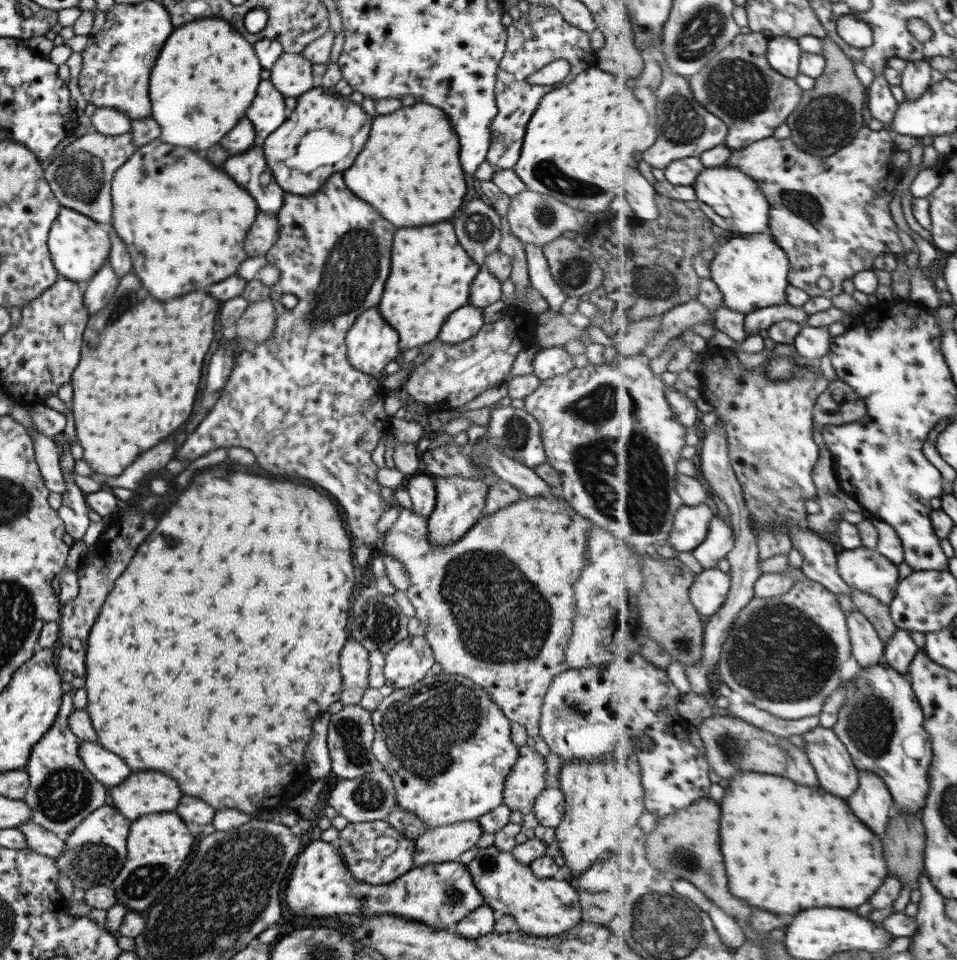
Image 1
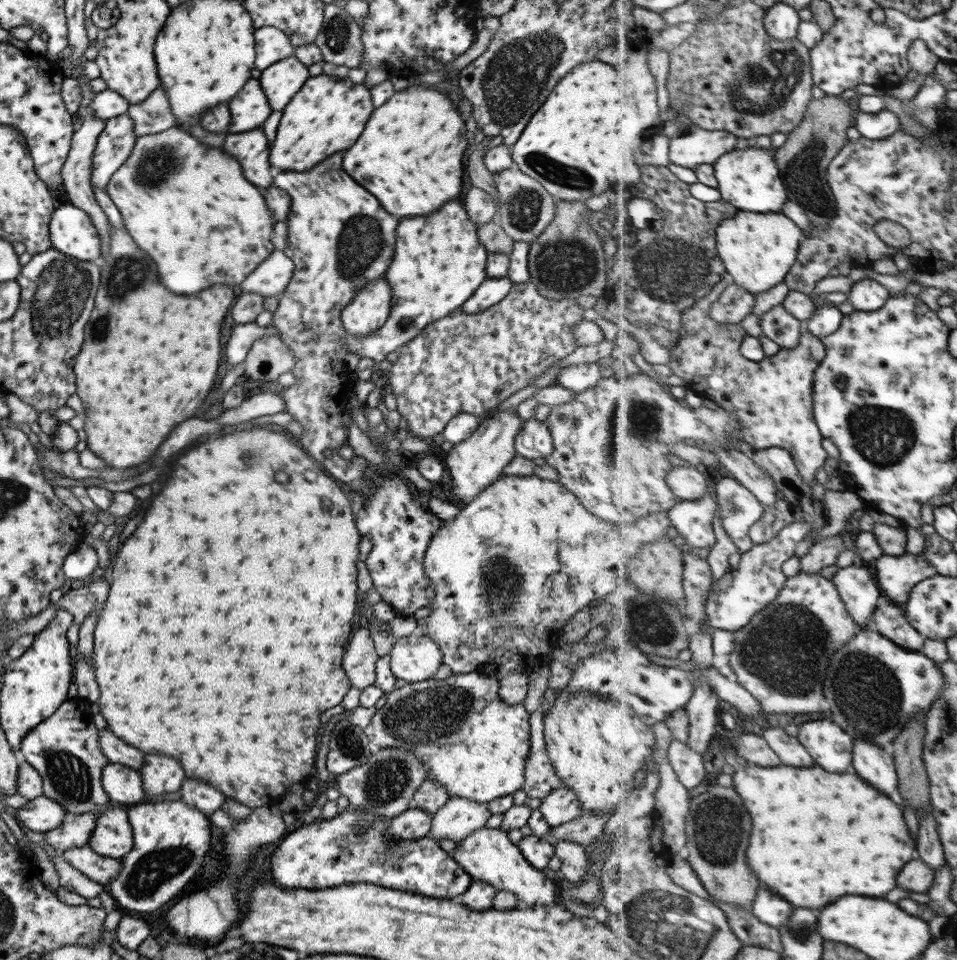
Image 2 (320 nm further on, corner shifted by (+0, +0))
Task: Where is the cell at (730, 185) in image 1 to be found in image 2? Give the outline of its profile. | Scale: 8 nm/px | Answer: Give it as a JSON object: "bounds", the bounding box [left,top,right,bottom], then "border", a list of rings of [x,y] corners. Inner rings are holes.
{"bounds":[714,147,788,214],"border":[[[747,147],[735,149],[723,155],[714,164],[717,178],[719,179],[718,190],[727,201],[737,209],[751,210],[761,214],[781,212],[783,205],[788,199],[787,187],[777,164],[775,152],[761,148]]]}

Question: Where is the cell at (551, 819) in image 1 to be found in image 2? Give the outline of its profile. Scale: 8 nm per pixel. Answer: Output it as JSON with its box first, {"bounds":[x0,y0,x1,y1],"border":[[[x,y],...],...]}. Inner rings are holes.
{"bounds":[538,786,583,827],"border":[[[563,786],[541,799],[538,810],[549,827],[567,823],[583,812],[579,808],[576,794]]]}

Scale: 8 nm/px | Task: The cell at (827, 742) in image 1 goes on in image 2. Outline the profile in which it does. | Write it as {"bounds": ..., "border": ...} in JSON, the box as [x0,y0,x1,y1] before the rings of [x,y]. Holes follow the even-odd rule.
{"bounds":[798,720,855,772],"border":[[[831,720],[799,726],[798,738],[812,757],[829,772],[855,772],[854,739]]]}

